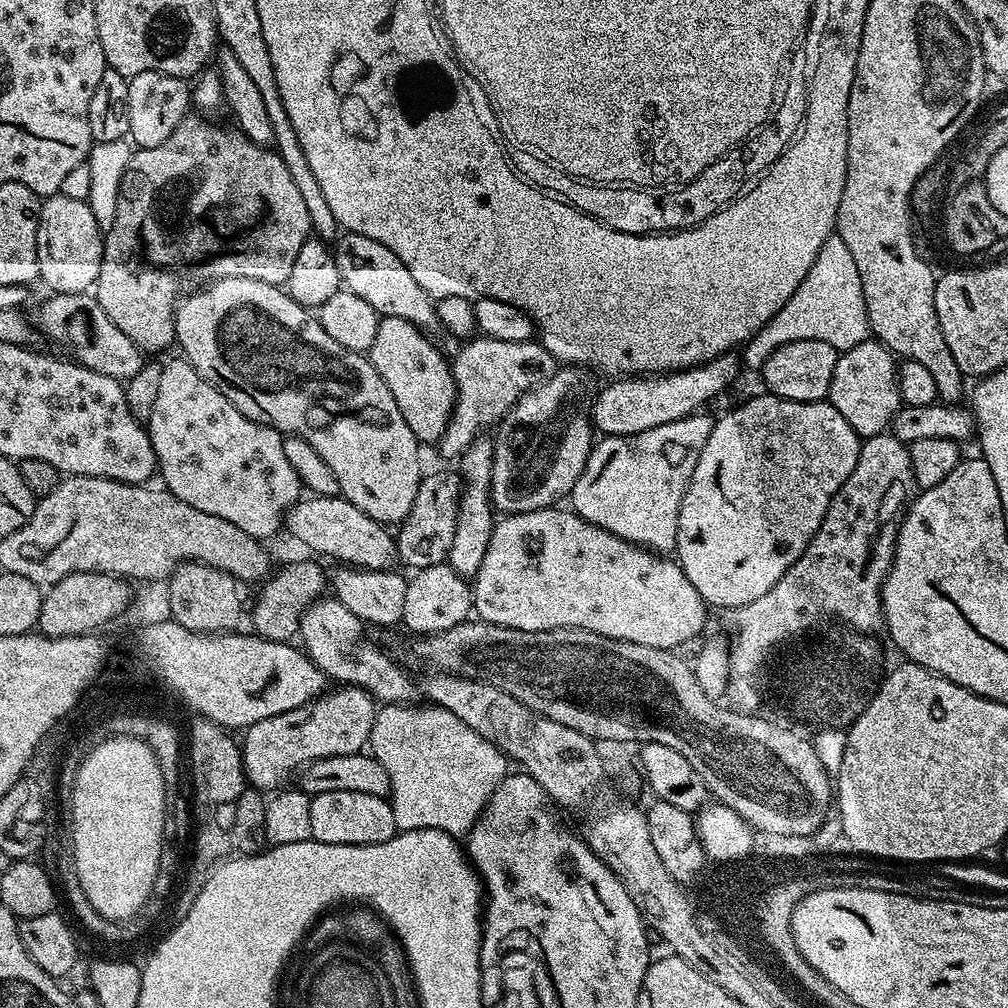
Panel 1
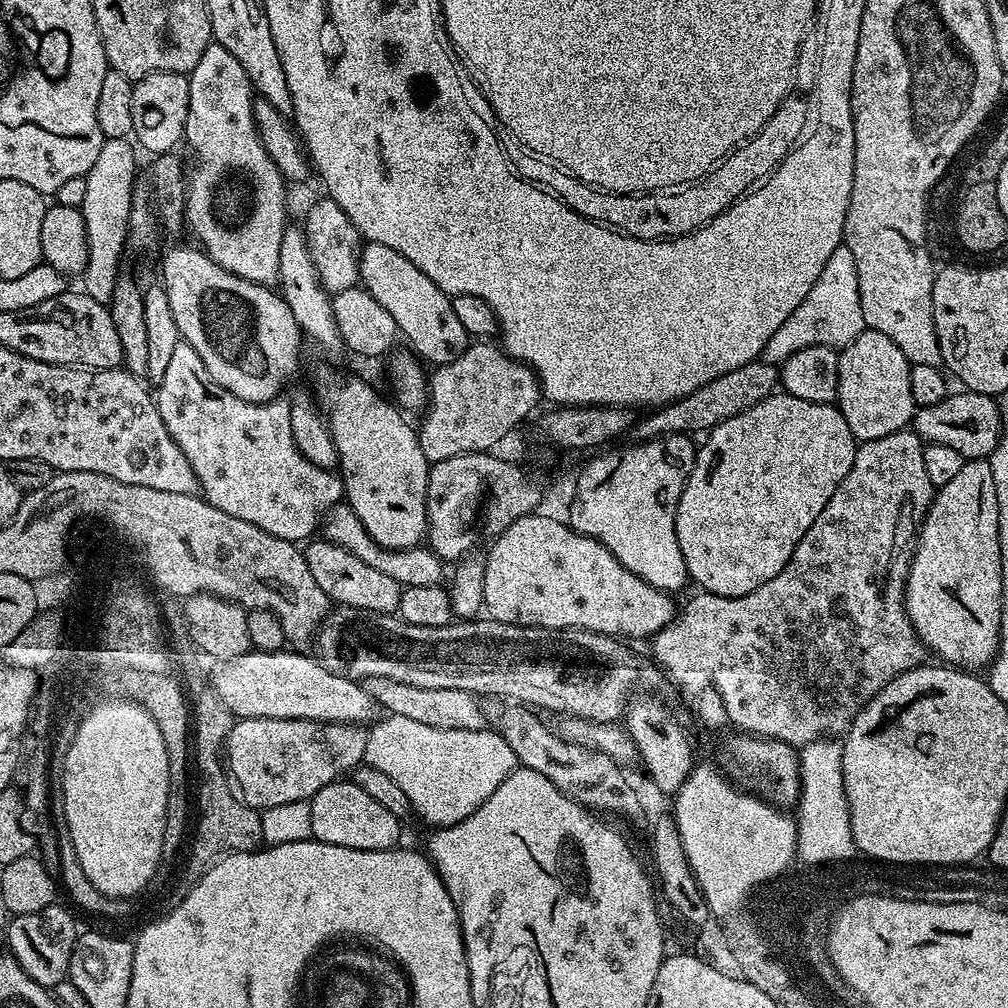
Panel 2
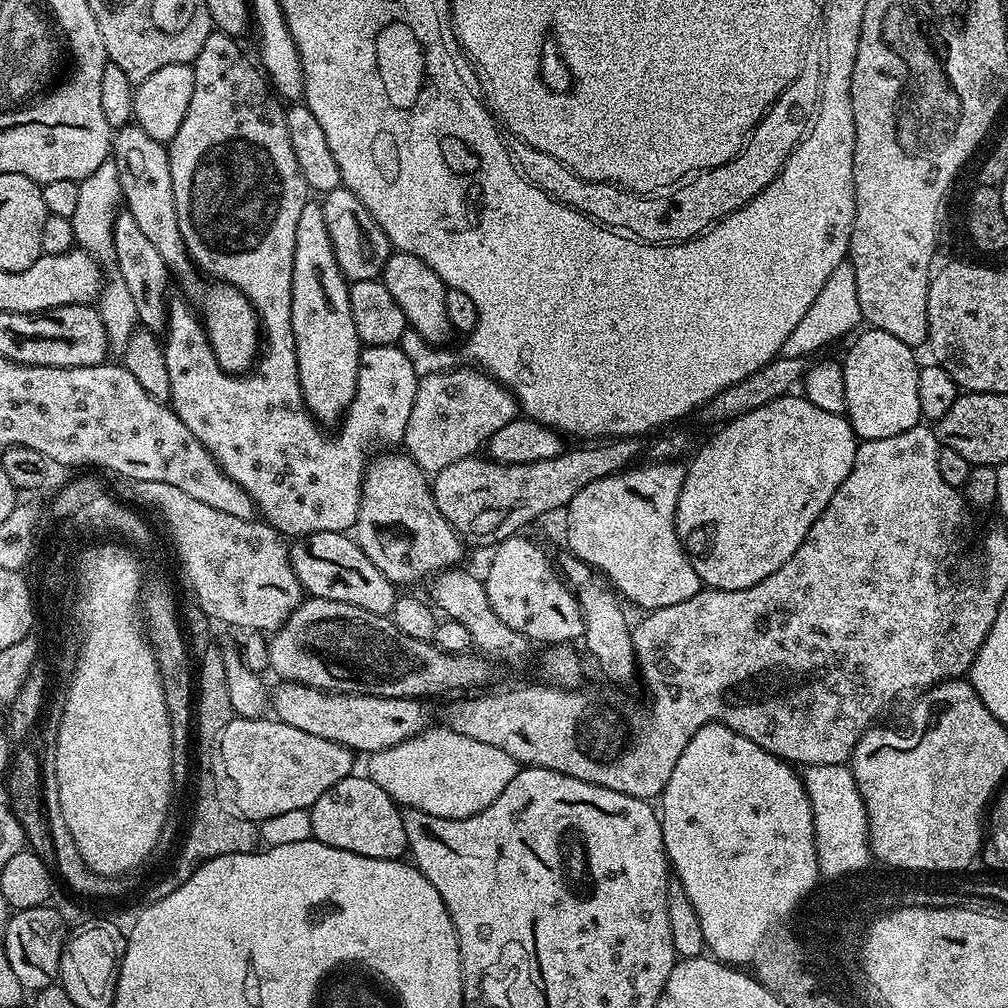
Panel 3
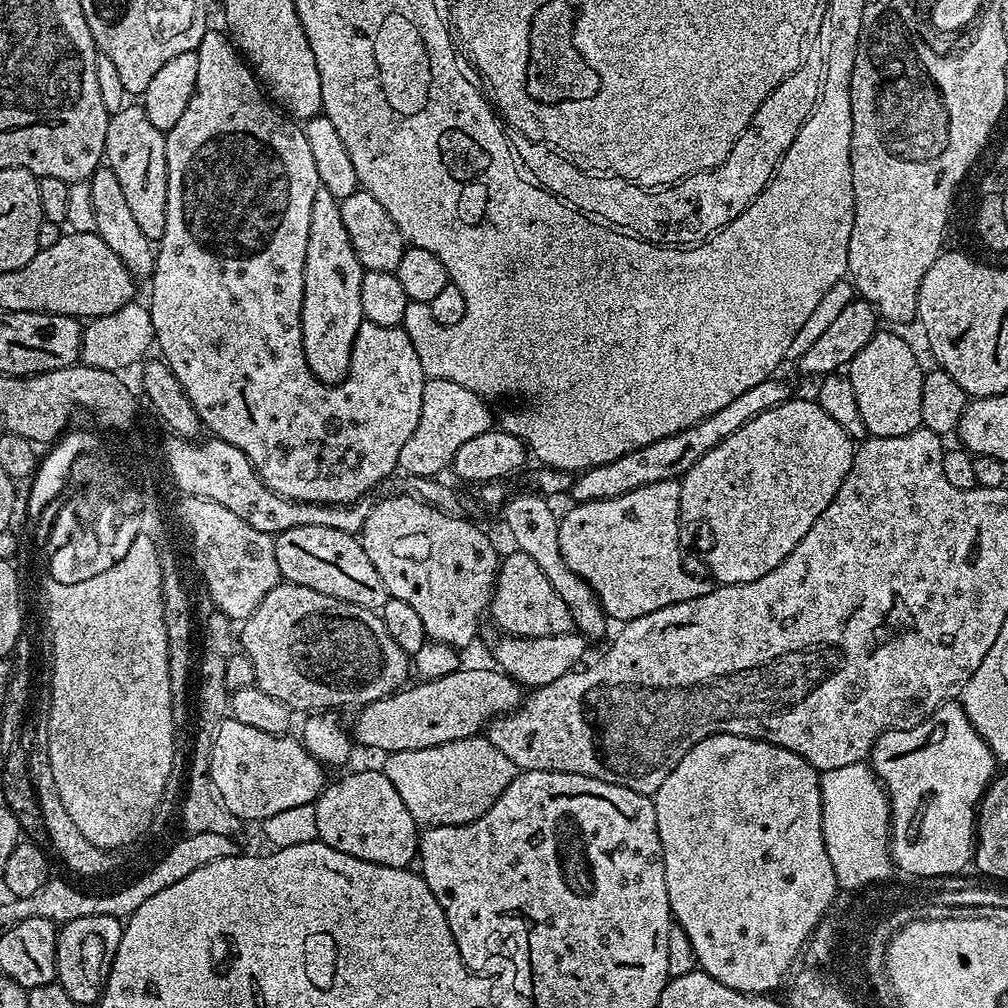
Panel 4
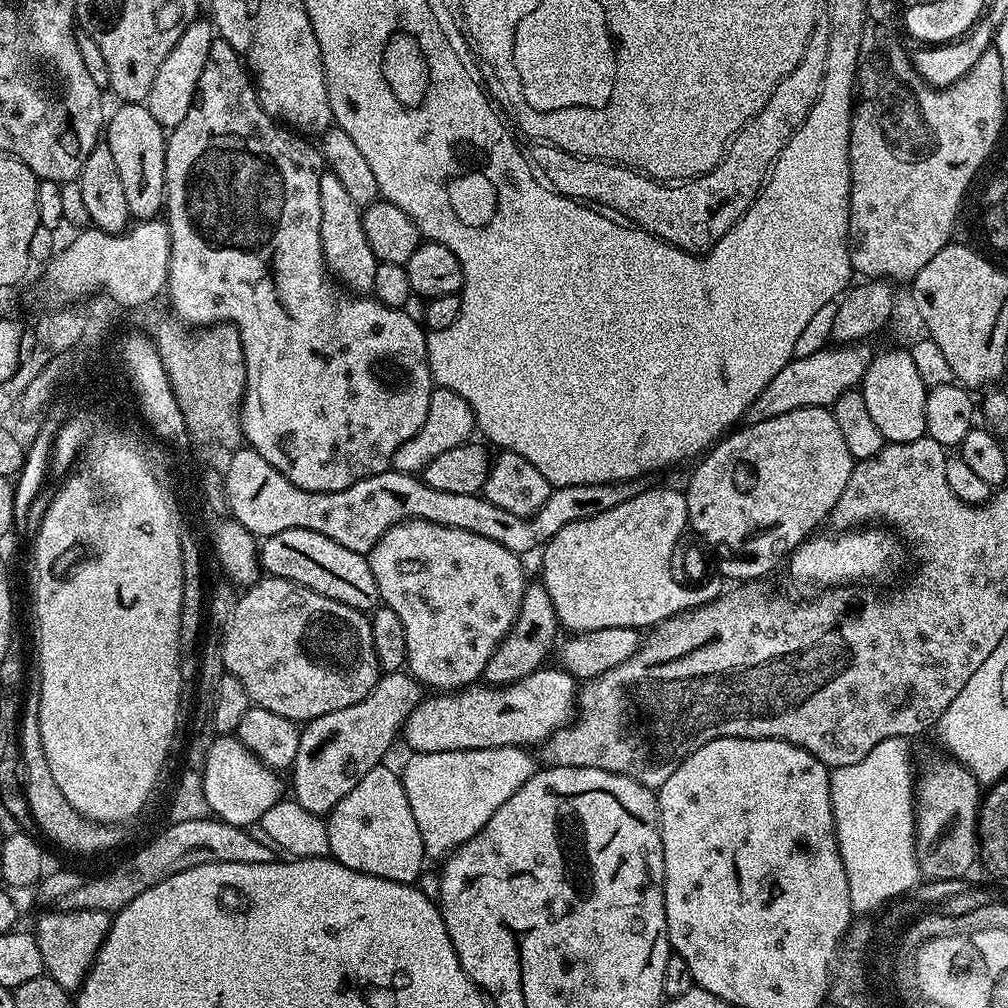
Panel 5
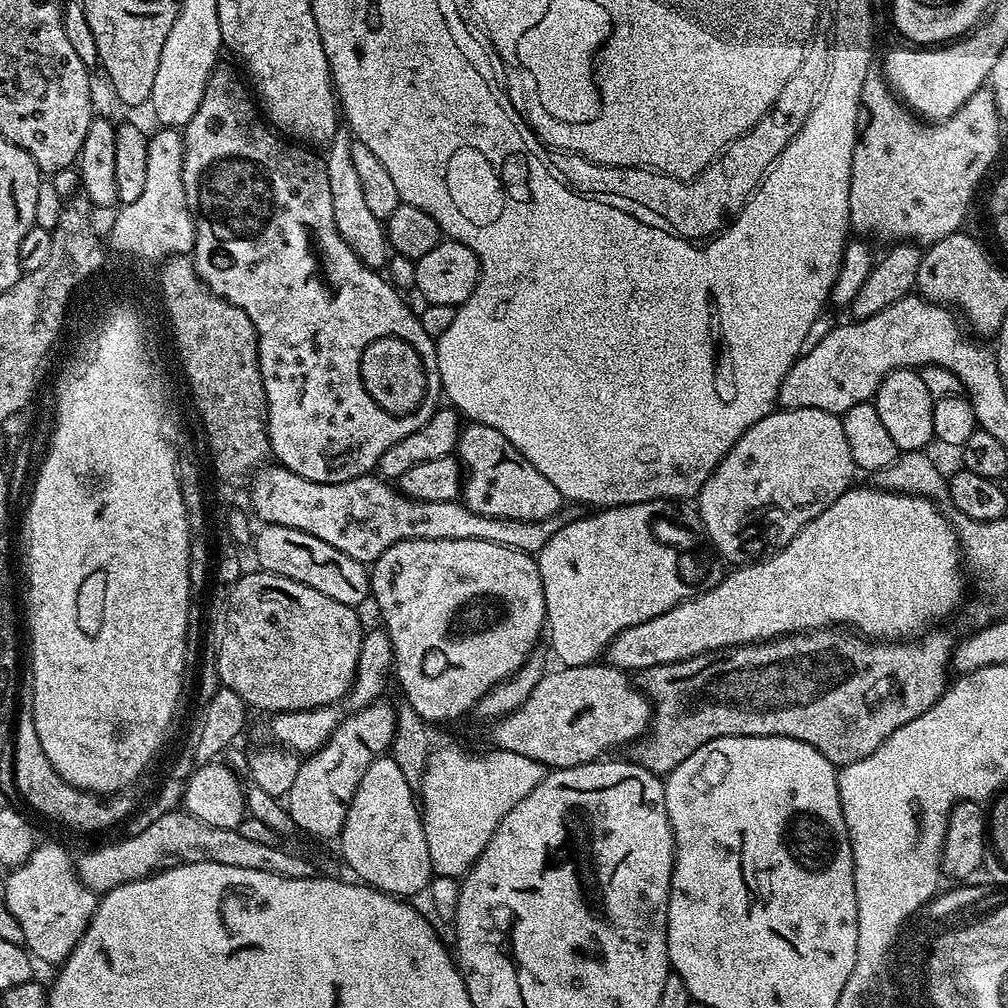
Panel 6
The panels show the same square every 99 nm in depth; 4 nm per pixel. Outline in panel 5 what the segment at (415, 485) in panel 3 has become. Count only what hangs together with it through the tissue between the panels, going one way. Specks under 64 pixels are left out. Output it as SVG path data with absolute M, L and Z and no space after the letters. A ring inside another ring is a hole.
M404 520L400 524L395 524L390 530L386 530L386 534L382 534L382 538L372 547L372 551L367 553L367 557L370 570L374 574L374 582L378 582L382 604L394 610L401 619L402 630L405 631L406 668L410 675L428 690L459 690L477 683L484 675L486 662L490 662L494 650L503 642L518 618L524 591L530 583L529 577L524 577L524 564L520 561L523 559L517 553L506 550L506 546L498 546L498 542L490 542L490 538L470 534L470 530L438 526L425 520Z

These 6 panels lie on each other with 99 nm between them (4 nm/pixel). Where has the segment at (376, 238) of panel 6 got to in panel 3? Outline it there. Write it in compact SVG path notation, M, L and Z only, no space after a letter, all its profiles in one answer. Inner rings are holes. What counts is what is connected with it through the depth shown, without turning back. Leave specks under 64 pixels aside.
M304 203L302 214L298 214L298 230L294 230L290 322L294 330L298 382L304 395L304 404L317 421L333 420L336 422L343 417L356 398L362 345L358 338L358 330L354 330L354 314L350 314L350 294L348 293L350 281L342 274L338 266L338 258L334 258L334 246L326 230L326 218L322 218L322 203L312 203Z

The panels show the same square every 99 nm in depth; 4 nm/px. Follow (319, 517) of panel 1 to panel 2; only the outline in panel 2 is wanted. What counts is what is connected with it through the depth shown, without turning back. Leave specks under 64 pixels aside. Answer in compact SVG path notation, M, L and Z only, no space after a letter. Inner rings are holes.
M341 502L335 505L328 513L322 524L322 536L332 544L350 550L350 554L354 554L354 558L362 558L362 562L366 562L366 566L374 566L374 570L382 570L382 574L386 574L386 578L394 578L394 582L398 582L401 586L430 587L439 585L443 581L445 561L441 560L431 548L417 546L401 550L382 547L378 542L374 542L374 538L370 536L366 526L358 518L358 514L354 514L354 510L349 508L347 503Z

